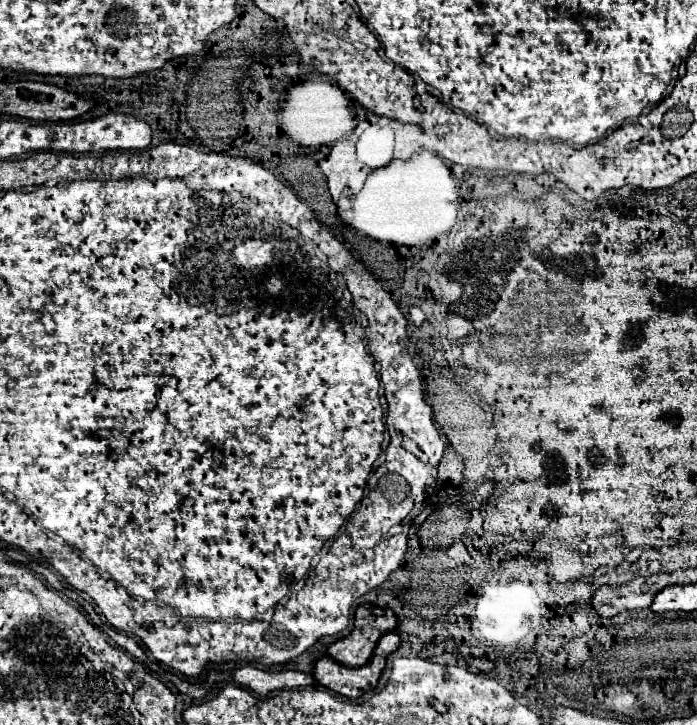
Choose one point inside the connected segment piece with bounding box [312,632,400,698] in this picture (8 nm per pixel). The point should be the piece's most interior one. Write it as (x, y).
(350, 682)

